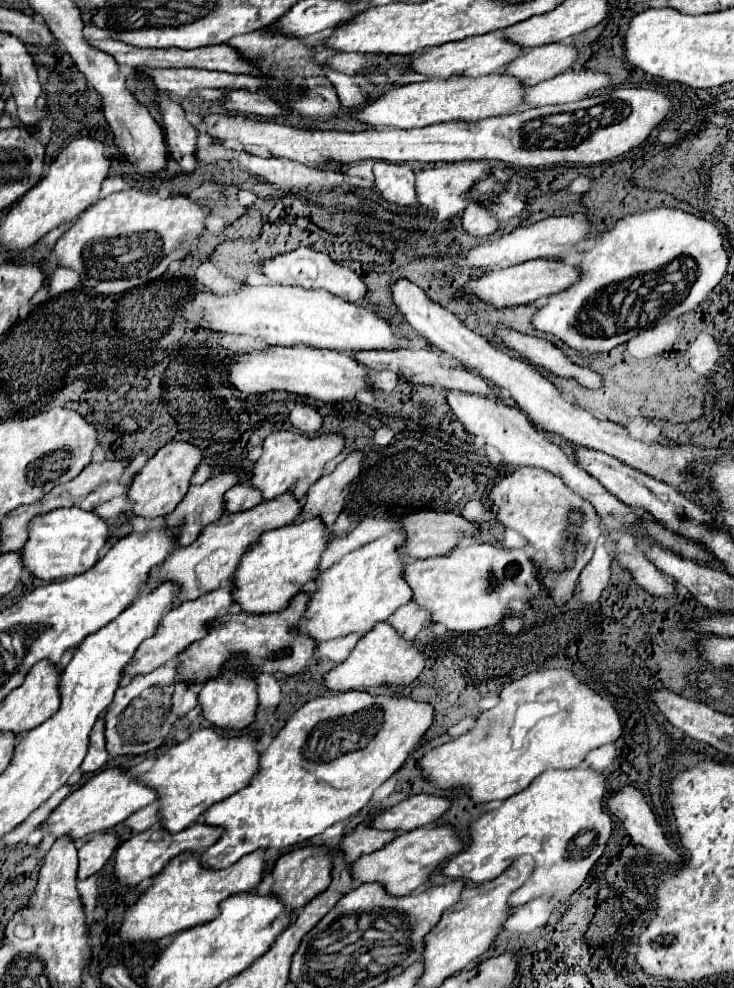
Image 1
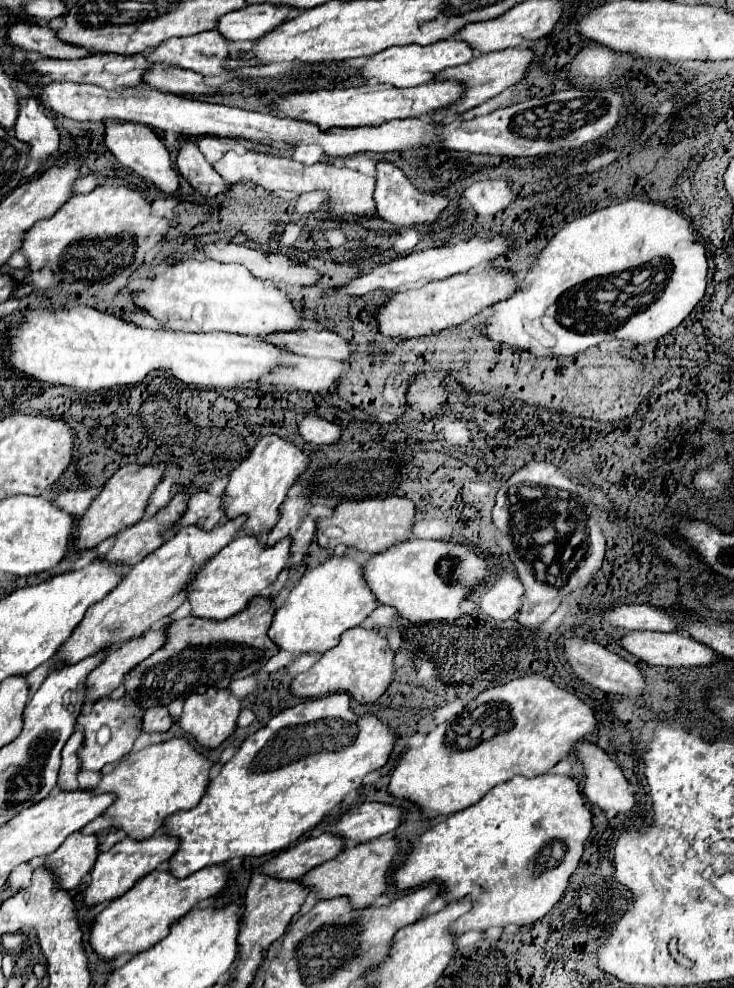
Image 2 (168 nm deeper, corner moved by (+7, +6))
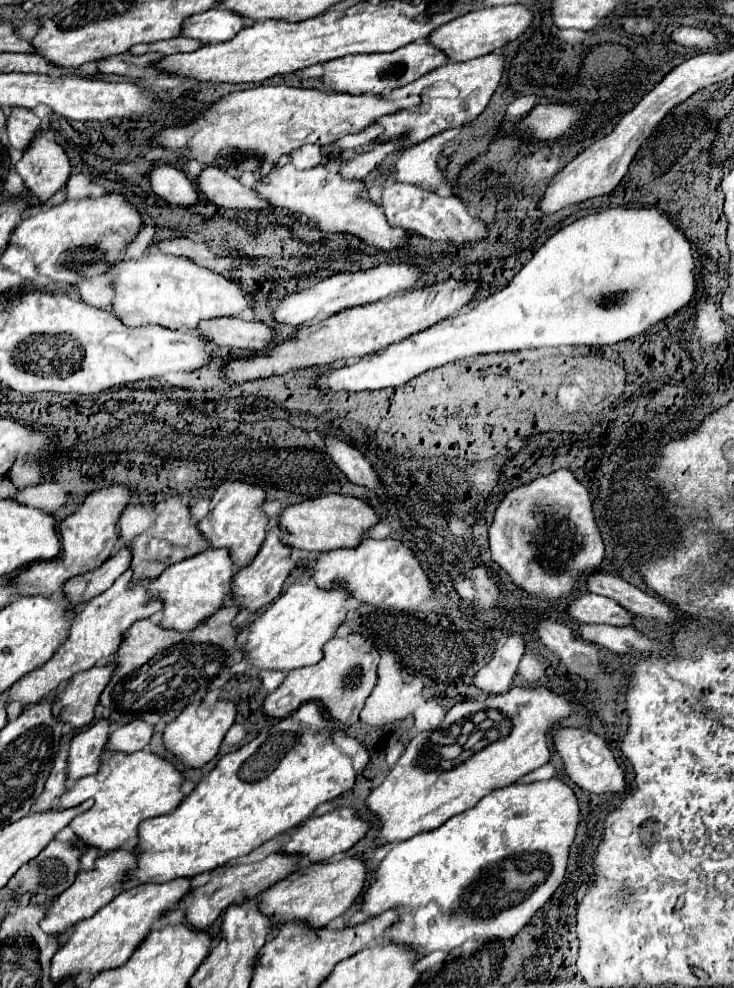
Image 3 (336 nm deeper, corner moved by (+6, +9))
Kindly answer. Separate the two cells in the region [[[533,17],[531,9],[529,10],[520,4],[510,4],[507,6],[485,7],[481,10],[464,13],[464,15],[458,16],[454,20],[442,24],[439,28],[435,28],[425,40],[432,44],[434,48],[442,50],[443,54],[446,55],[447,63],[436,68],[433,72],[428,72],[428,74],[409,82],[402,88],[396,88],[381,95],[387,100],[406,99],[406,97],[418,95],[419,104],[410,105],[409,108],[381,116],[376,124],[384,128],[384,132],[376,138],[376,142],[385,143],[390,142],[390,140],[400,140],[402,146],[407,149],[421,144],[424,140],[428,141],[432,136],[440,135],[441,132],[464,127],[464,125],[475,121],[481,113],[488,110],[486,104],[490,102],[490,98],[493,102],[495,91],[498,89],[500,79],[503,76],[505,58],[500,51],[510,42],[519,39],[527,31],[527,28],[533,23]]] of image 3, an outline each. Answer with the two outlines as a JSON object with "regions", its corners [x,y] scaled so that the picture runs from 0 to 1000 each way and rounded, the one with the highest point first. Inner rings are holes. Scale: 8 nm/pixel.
{"regions":[[[[708,4],[691,6],[672,6],[655,8],[655,10],[632,13],[632,15],[602,24],[586,32],[579,38],[591,49],[602,51],[609,62],[635,63],[642,59],[653,59],[669,53],[681,53],[695,43],[707,39],[726,23],[726,11]]],[[[669,53],[653,59],[642,59],[635,63],[609,62],[604,67],[590,73],[557,83],[548,89],[523,93],[519,98],[527,101],[553,100],[561,96],[571,97],[571,105],[559,106],[557,109],[519,117],[512,126],[523,130],[523,134],[512,140],[512,144],[525,145],[531,142],[545,142],[552,151],[574,146],[589,138],[601,134],[614,133],[643,124],[662,113],[662,105],[674,96],[681,80],[688,70],[688,59],[684,53]]]]}

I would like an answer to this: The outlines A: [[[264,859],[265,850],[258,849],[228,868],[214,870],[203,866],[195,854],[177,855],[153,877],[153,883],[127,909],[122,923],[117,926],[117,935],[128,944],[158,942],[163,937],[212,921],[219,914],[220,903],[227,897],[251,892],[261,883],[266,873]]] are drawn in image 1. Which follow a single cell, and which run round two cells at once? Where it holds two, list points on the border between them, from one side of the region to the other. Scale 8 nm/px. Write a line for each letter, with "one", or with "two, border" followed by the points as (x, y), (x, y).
A: one

